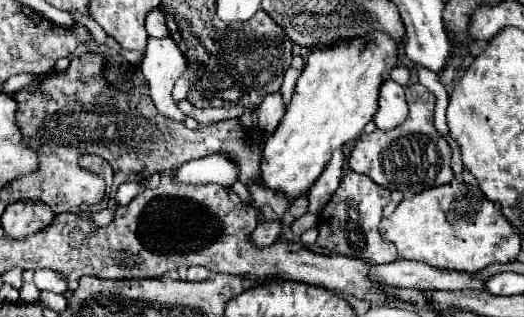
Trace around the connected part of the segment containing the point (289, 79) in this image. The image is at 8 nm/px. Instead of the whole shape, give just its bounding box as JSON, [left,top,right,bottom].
[280,69,300,107]

